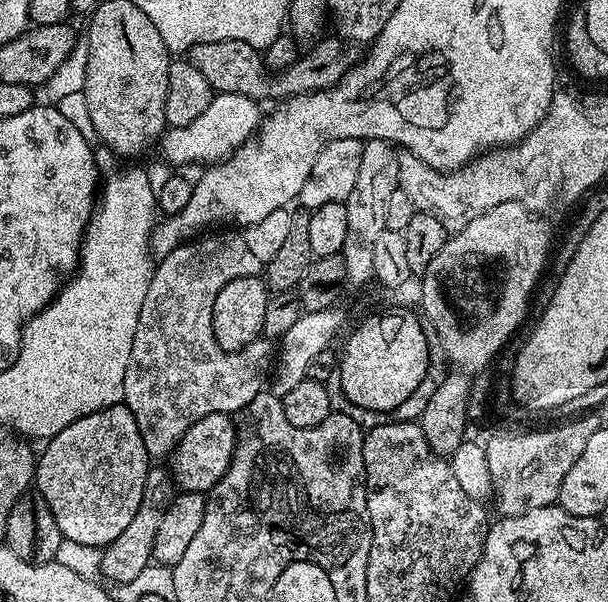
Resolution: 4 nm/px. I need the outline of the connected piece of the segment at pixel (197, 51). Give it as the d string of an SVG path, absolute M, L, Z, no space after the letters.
M321 38L312 45L313 50L306 54L300 55L293 61L290 68L280 69L276 73L277 80L269 81L267 69L265 67L264 55L258 49L252 48L247 42L239 42L238 40L220 40L219 42L207 42L206 44L194 44L189 49L187 56L199 70L199 74L203 74L203 78L207 78L207 82L213 88L214 93L226 92L227 94L243 94L244 96L252 96L254 98L262 98L261 96L274 96L274 101L280 102L288 100L291 96L306 96L308 92L323 92L330 88L332 84L338 84L344 78L345 73L351 67L351 59L345 53L346 45L340 39L331 38L325 40Z

